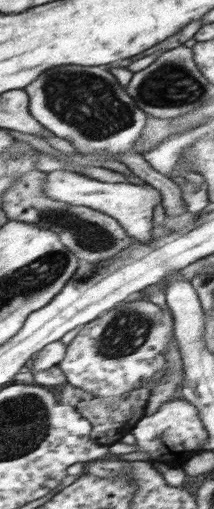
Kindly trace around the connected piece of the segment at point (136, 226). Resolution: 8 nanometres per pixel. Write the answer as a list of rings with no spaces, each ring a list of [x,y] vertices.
[[[59,170],[45,175],[45,197],[51,200],[69,204],[71,206],[85,206],[111,218],[114,218],[127,236],[139,241],[143,245],[151,243],[151,234],[149,229],[153,227],[151,214],[157,204],[161,204],[161,194],[151,186],[136,186],[121,182],[120,184],[111,184],[111,182],[99,182],[92,180],[81,174],[75,174],[73,171]]]

